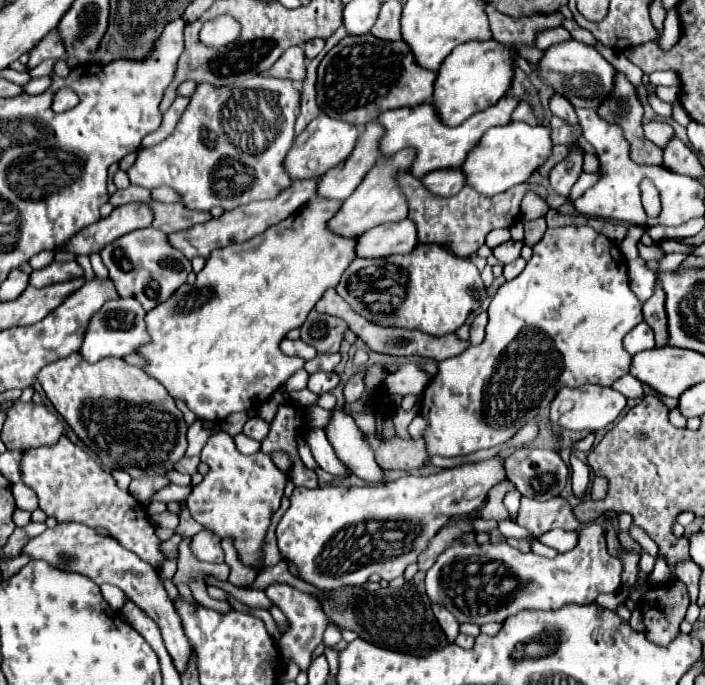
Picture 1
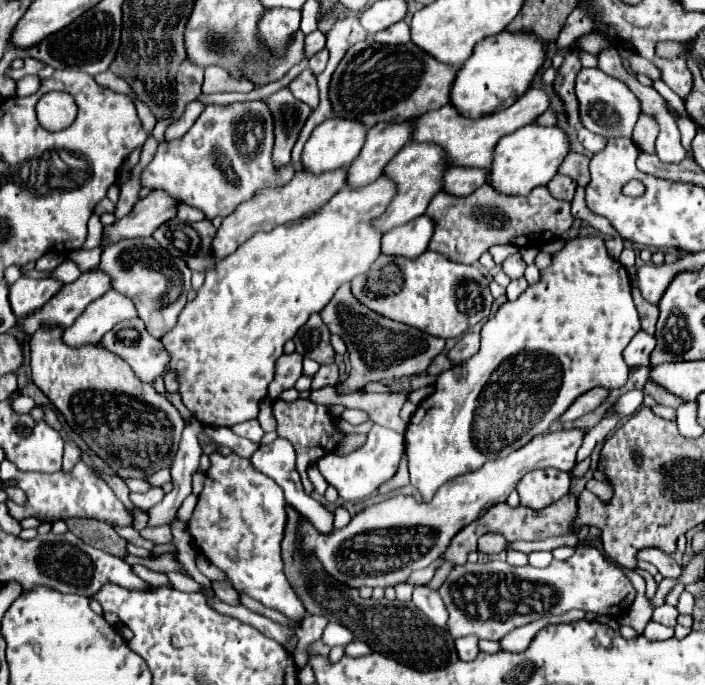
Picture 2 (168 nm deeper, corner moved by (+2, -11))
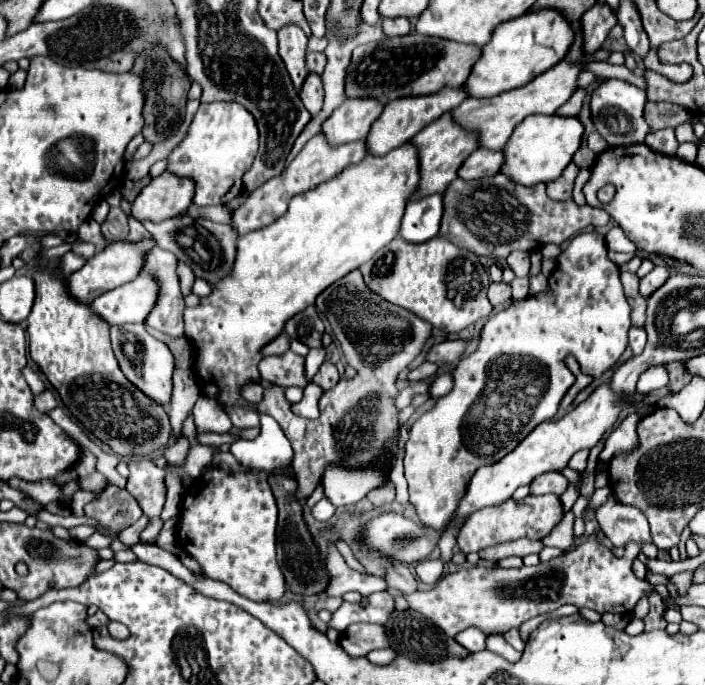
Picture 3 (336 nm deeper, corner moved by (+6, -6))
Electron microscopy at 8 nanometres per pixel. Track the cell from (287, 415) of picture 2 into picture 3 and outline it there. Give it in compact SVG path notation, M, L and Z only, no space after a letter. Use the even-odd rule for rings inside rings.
M358 269L350 271L340 281L324 289L316 303L320 313L330 321L332 333L340 341L346 361L358 371L352 379L342 379L336 387L326 391L320 399L320 419L300 419L290 411L290 403L284 399L284 389L270 385L264 389L264 397L256 403L260 413L274 417L294 449L292 469L298 481L296 499L304 501L320 485L324 469L328 465L340 467L370 467L384 463L388 457L386 441L400 429L394 399L398 397L396 375L410 365L410 361L422 351L424 341L432 333L432 325L408 309L388 303L374 293Z

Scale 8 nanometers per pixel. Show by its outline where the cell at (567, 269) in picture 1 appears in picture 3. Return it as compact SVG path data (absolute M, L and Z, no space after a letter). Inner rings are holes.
M596 231L578 233L568 249L556 259L556 269L550 275L548 289L522 301L512 301L508 309L490 315L482 329L480 347L460 359L454 369L454 389L440 397L436 407L414 423L406 443L404 475L408 481L410 503L414 505L420 523L428 529L444 531L476 469L500 461L504 455L514 451L514 447L536 425L550 421L556 415L558 403L574 383L574 375L564 365L566 355L574 355L578 359L582 373L600 377L620 359L626 349L628 329L630 305L622 291L618 265L608 259L604 237Z

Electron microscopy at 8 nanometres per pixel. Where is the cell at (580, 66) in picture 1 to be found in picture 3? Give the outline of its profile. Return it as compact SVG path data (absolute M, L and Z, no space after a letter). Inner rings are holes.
M620 79L604 81L602 85L598 85L598 89L592 91L590 101L596 131L608 141L610 147L628 147L634 143L644 143L646 135L650 133L650 125L644 119L644 105L646 105L644 89Z

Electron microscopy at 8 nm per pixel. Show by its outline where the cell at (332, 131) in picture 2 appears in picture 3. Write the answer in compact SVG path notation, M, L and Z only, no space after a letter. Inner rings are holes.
M354 97L346 99L322 125L322 133L330 143L350 143L364 139L372 127L372 123L380 117L384 105L372 97Z

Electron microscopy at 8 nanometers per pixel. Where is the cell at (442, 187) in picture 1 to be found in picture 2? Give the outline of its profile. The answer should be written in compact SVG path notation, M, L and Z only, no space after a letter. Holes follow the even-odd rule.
M448 168L442 178L442 192L450 196L470 196L486 182L486 172L480 168Z

